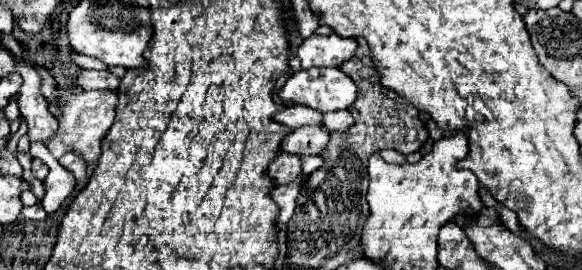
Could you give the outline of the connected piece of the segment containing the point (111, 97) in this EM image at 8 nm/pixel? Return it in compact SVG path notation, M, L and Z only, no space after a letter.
M58 88L58 96L60 96L60 108L62 108L64 116L60 118L58 134L46 142L48 150L52 152L54 158L64 156L66 152L76 152L78 156L82 156L86 160L86 164L96 162L100 158L100 144L114 124L114 116L116 116L114 110L118 104L118 94L108 92L108 90L104 90L104 92L92 90L92 92L74 94L70 90Z

